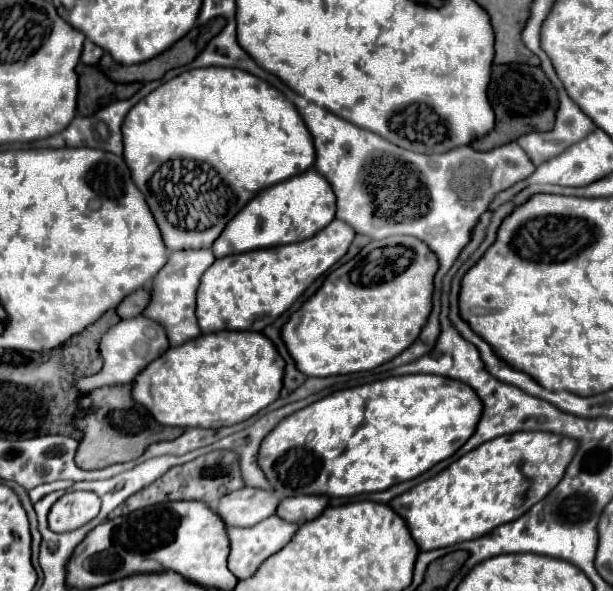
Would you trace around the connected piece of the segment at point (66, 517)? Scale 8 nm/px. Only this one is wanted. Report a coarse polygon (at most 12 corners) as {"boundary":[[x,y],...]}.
{"boundary":[[68,491],[52,505],[48,525],[74,531],[100,513],[92,491]]}

